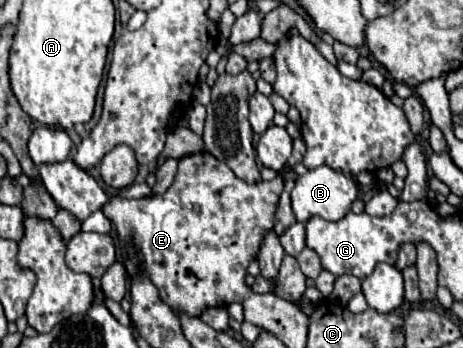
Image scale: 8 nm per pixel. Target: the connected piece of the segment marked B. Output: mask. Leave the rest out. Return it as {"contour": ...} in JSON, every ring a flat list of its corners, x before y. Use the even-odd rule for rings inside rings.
{"contour":[[318,166,314,170,308,170,304,176,300,176,296,180,296,186,290,194,292,200,292,212,296,216,298,222,308,222,312,216,320,216,324,220,340,220,350,212,352,202,356,200,356,182,352,178,348,178,346,174,332,170,328,166]]}

